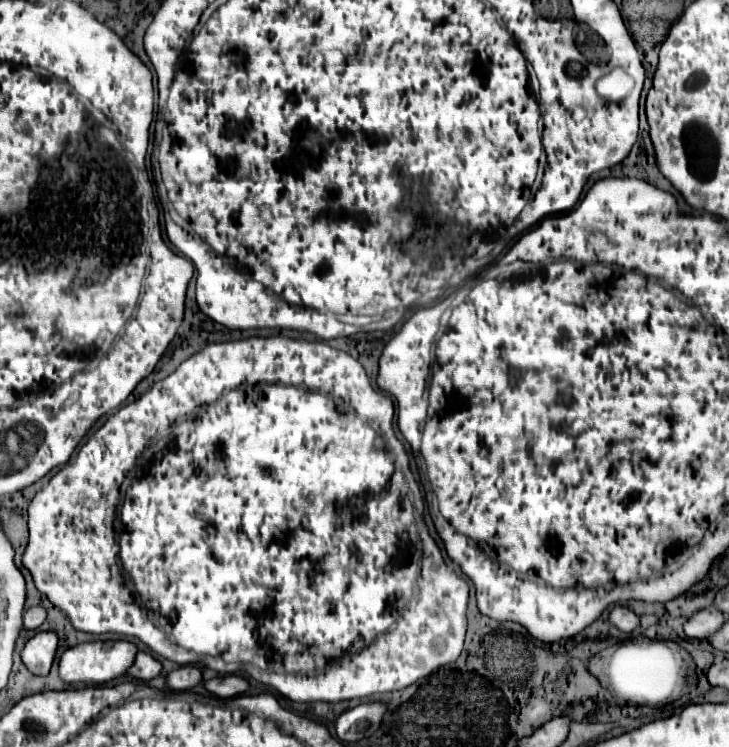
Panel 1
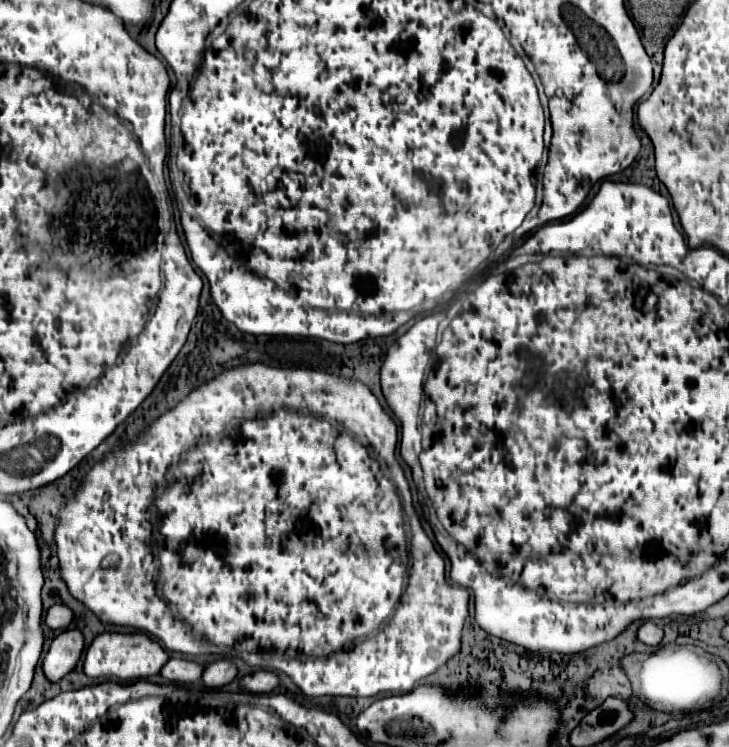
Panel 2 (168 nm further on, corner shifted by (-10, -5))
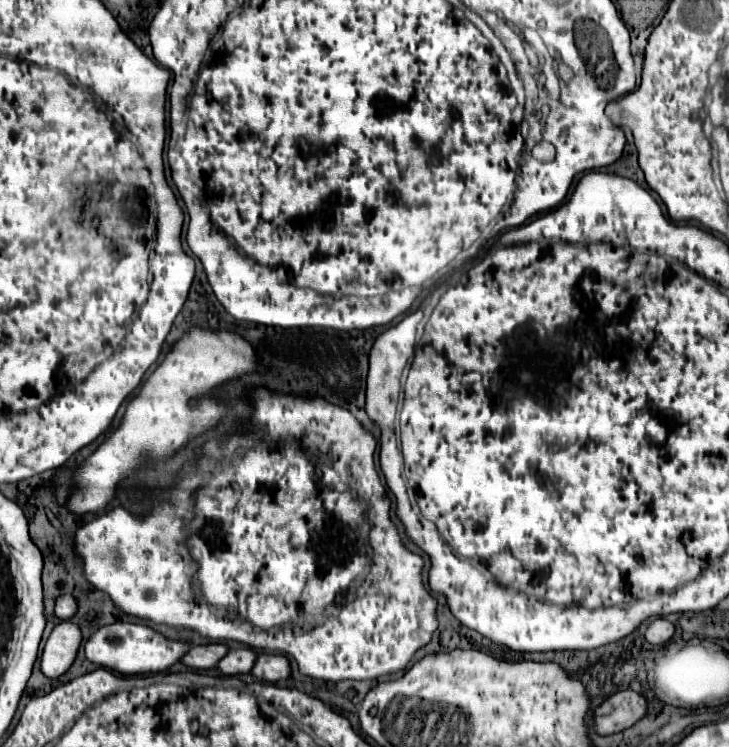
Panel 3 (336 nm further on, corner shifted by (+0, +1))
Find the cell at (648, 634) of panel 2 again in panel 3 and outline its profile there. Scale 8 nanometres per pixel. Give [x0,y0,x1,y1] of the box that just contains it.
[646,618,674,646]

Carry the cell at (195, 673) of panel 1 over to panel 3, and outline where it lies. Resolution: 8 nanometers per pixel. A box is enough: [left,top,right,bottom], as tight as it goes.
[218,648,258,676]

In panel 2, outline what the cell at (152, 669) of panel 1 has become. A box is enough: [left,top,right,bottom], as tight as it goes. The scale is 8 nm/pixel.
[160,658,204,682]

